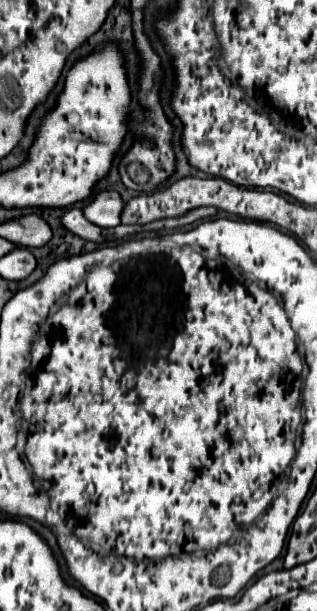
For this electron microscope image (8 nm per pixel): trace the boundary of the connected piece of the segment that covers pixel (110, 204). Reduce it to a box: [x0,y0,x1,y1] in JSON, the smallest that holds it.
[84,190,124,228]

